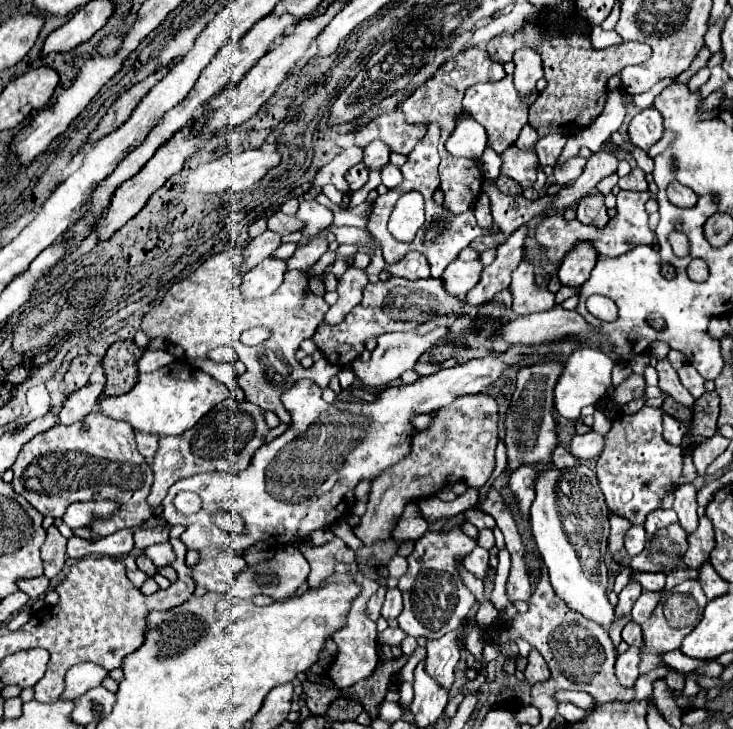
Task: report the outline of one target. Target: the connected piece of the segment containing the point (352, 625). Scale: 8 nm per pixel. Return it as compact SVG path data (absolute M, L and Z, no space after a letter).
M364 582L364 590L360 594L360 598L352 604L352 610L348 612L348 622L344 626L344 630L338 630L332 638L338 644L338 656L334 658L334 662L328 668L328 676L334 680L338 690L346 690L348 686L368 678L374 668L378 666L378 642L376 642L376 624L368 622L368 618L364 618L364 606L368 602L368 598L378 590L376 582Z

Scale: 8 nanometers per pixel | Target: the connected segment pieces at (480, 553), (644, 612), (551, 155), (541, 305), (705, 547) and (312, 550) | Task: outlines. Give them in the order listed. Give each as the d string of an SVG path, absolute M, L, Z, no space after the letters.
M476 546L476 548L462 560L462 564L464 564L464 568L466 568L468 572L472 572L476 578L484 580L486 574L488 574L488 570L490 570L490 568L488 568L488 550Z
M642 592L640 598L636 600L634 608L632 608L632 620L638 622L638 624L646 622L646 620L650 618L652 610L656 608L656 602L660 602L660 596L662 596L662 592L656 592L656 594L652 594L652 592Z
M552 134L552 136L540 138L536 142L536 154L540 158L540 166L554 166L562 154L564 144L566 144L566 138L562 134Z
M522 260L522 264L514 270L510 290L514 296L512 310L516 314L534 314L554 306L554 294L546 288L538 288L534 282L532 264L528 260Z
M700 518L698 528L688 536L688 550L684 554L684 564L688 568L698 570L710 556L714 548L714 530L712 524L708 522L708 518Z
M332 538L324 546L310 546L306 542L300 544L300 552L306 556L312 572L308 576L308 586L320 586L320 582L334 572L350 572L356 574L354 550L350 550L340 538Z

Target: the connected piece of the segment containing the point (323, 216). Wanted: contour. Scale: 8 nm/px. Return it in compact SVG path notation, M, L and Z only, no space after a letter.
M302 200L300 202L300 210L298 210L296 216L306 222L306 228L302 230L304 238L302 238L302 242L298 246L306 246L308 244L308 236L318 234L328 224L332 224L332 210L328 210L326 206L320 206L314 200Z

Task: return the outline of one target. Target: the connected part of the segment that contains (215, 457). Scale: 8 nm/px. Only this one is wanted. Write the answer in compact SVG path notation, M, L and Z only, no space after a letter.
M228 398L220 402L212 412L208 412L204 418L196 422L194 428L180 436L164 436L160 438L158 452L154 454L150 462L150 468L154 472L154 484L148 496L150 506L160 506L168 488L188 476L202 474L202 472L232 472L232 470L244 470L254 452L264 444L268 426L264 422L264 412L260 406L244 400L236 402L234 398Z

